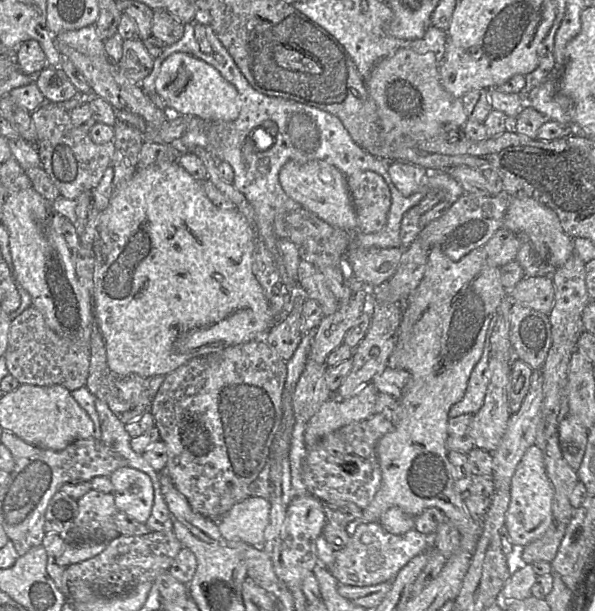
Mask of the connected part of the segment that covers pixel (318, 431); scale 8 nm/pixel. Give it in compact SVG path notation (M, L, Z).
M370 382L347 399L332 397L324 402L307 422L304 431L306 447L313 446L325 435L350 423L364 420L375 413L379 391Z

